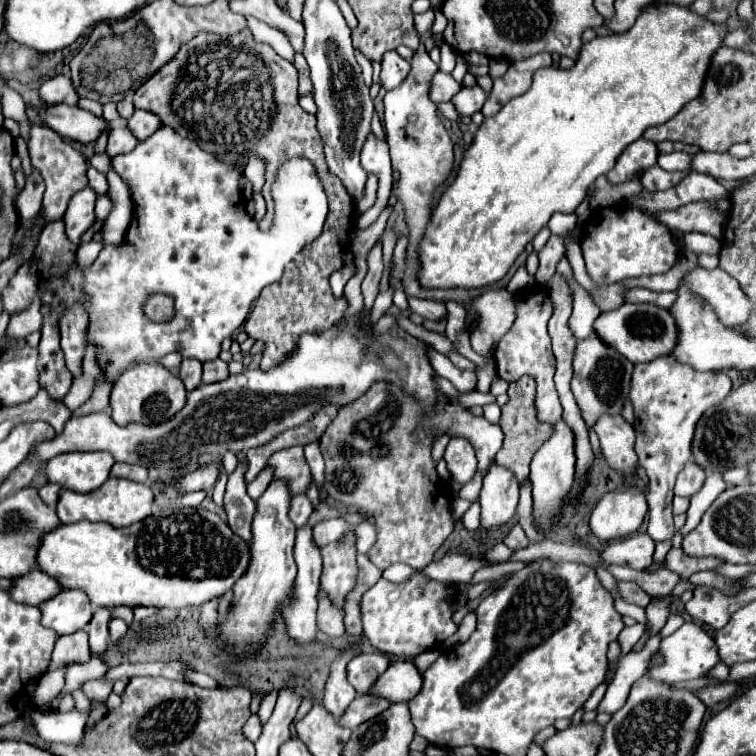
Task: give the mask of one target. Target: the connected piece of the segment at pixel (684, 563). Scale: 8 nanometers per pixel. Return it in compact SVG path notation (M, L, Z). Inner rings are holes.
M671 549L667 553L665 559L665 567L679 573L681 577L691 577L697 571L705 571L705 569L715 569L717 565L721 565L723 561L719 559L697 559L697 557L689 557L683 553L683 549Z

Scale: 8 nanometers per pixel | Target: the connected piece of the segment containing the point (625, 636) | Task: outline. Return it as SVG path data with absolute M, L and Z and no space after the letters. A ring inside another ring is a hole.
M635 623L635 625L625 627L625 629L621 631L621 635L619 635L619 643L621 643L621 657L625 657L625 655L633 649L633 645L641 639L643 631L645 631L645 627L643 627L641 623Z

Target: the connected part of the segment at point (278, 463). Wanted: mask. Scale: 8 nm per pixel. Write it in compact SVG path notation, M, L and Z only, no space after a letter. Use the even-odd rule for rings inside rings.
M287 447L279 453L271 455L271 461L267 467L273 469L273 479L287 481L287 487L291 489L291 495L305 493L309 485L313 483L309 465L303 455L303 447Z

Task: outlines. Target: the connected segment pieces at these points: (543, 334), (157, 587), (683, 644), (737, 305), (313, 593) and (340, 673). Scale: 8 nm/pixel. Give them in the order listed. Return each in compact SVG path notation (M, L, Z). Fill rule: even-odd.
M543 287L529 289L521 299L517 299L517 319L509 333L499 341L495 355L497 361L497 373L505 381L517 381L523 375L531 375L537 385L535 393L535 409L537 417L543 423L557 423L561 417L561 403L553 385L553 373L555 373L555 355L551 351L551 337L547 333L547 321L553 313L551 299L547 297L547 291Z
M175 507L165 517L149 515L145 521L115 529L107 523L73 523L61 525L43 537L37 553L37 567L55 577L63 589L83 589L97 607L199 607L211 599L223 597L235 581L247 571L249 543L231 531L217 515L203 507Z
M687 621L683 623L673 635L663 637L661 647L659 647L659 655L661 655L661 663L649 669L651 679L657 679L661 683L677 683L677 681L689 681L689 679L697 679L703 677L709 669L713 669L719 663L719 653L717 653L717 645L711 637L711 633L707 633L701 625Z
M721 267L715 269L695 269L685 275L687 287L701 295L709 305L713 305L719 321L727 327L743 325L751 315L751 301L741 291L739 283L727 275Z
M320 502L317 510L314 510L307 525L303 529L297 529L297 539L295 539L295 563L299 567L297 579L295 579L295 601L291 601L291 605L285 605L283 611L283 621L287 623L287 631L289 635L299 641L299 643L309 643L315 639L317 635L317 591L319 591L319 577L321 577L321 569L323 569L323 559L321 559L321 549L315 545L313 541L313 526L318 520L324 518L343 517L351 524L359 524L363 519L357 514L341 514L335 508Z
M355 645L351 649L345 649L345 653L331 665L331 675L329 675L329 681L327 681L327 687L325 687L323 705L335 719L339 719L345 713L347 705L357 695L357 691L349 685L347 675L345 675L347 663L357 655L357 647L359 645Z

